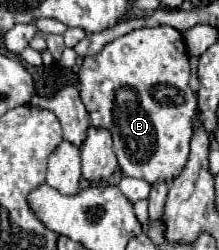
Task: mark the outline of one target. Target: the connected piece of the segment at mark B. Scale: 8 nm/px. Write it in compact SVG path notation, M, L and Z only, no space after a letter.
M173 27L135 29L111 43L97 55L85 57L79 69L81 99L91 115L91 125L107 129L113 137L113 149L123 175L153 183L171 183L185 167L189 157L189 141L193 137L193 121L197 117L197 95L189 87L191 67L185 41Z

